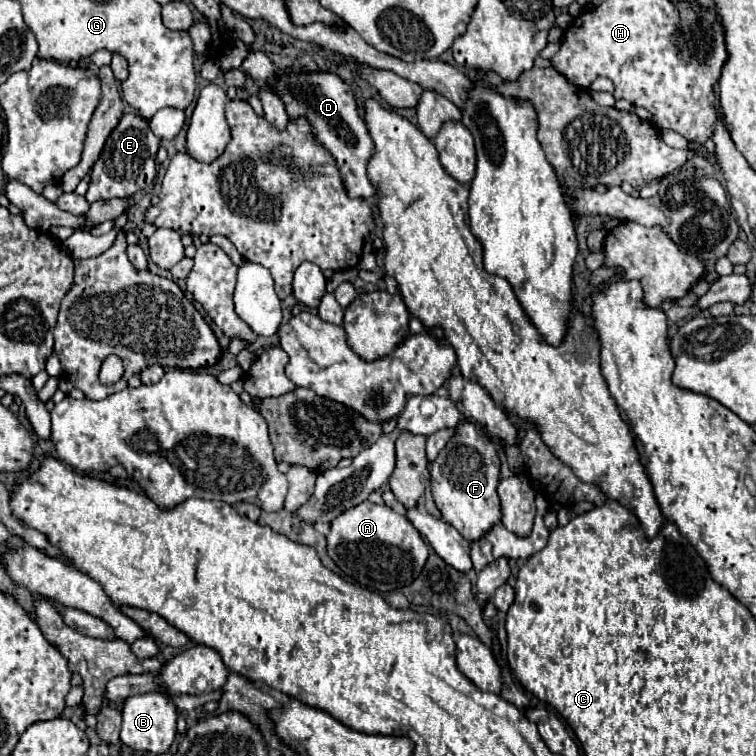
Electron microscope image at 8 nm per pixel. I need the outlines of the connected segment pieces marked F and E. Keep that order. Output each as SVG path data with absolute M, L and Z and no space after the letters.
M461 422L457 426L455 438L439 452L431 466L431 494L441 518L457 528L467 540L479 540L501 520L497 496L499 466L501 462L495 444L471 422Z
M123 114L115 130L109 134L99 160L91 168L91 182L85 194L87 202L111 200L111 198L127 198L135 192L147 188L155 178L155 156L161 140L151 132L149 120L139 114Z

